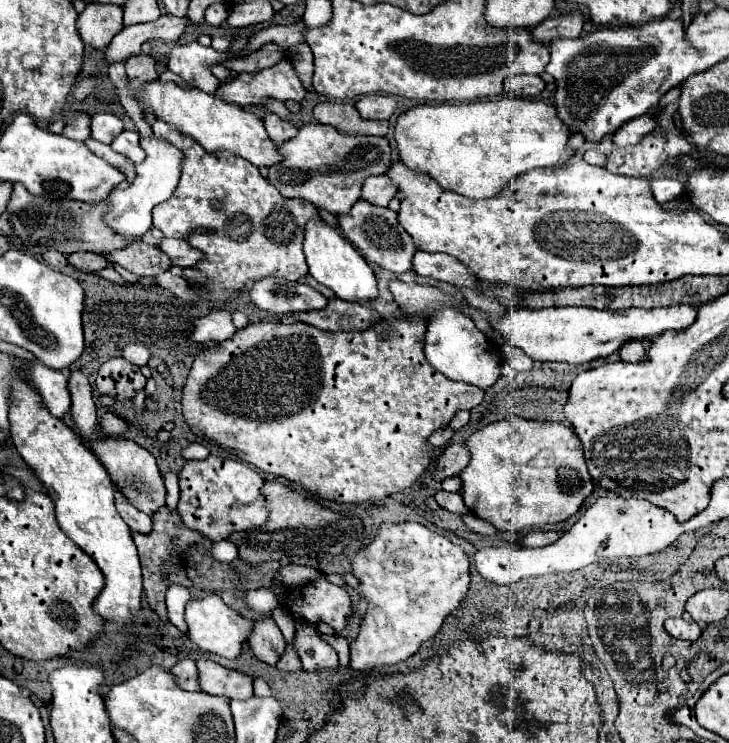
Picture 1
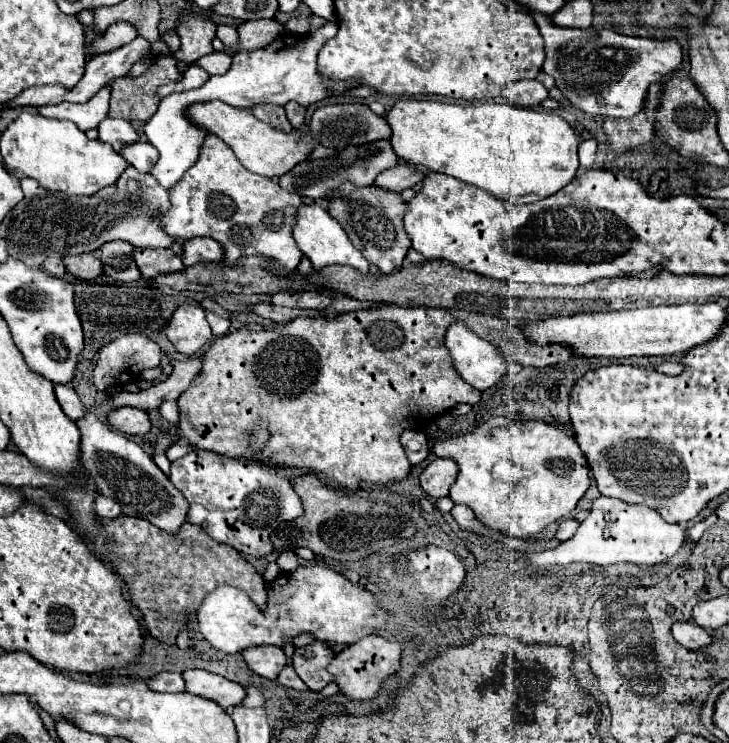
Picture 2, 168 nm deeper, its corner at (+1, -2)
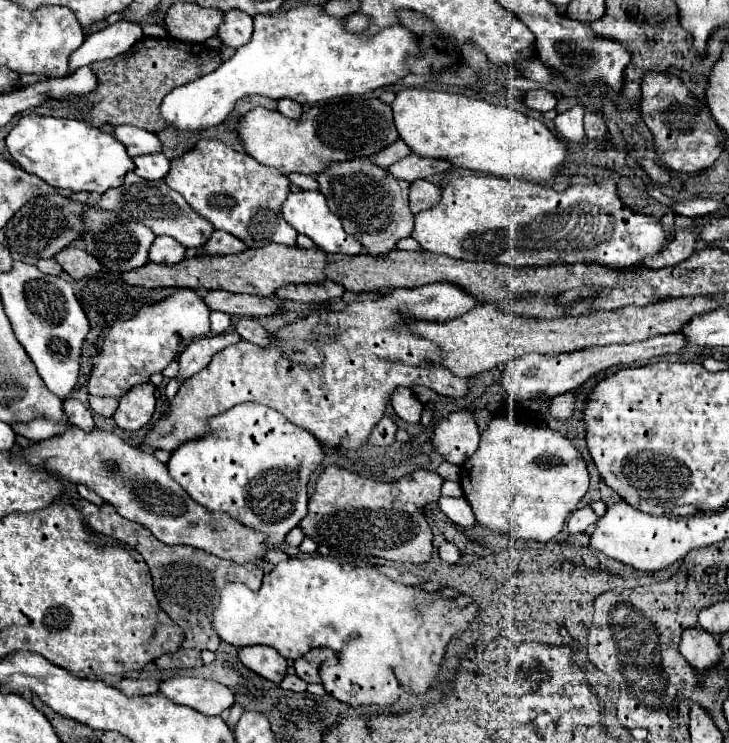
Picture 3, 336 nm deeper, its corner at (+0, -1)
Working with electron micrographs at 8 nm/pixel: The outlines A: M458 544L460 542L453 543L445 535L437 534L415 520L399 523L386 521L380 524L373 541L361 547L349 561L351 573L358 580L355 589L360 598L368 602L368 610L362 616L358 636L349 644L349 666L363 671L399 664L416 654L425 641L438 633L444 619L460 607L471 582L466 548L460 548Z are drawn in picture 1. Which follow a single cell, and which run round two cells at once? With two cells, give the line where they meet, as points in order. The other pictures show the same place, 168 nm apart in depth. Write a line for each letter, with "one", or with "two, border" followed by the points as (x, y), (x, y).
A: one

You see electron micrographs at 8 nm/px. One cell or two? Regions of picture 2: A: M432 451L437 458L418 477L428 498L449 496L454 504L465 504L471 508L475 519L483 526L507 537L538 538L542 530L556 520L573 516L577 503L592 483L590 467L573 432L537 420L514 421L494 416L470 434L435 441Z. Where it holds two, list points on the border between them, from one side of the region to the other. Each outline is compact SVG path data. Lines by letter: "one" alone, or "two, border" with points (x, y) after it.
A: two, border (437, 457), (452, 457), (457, 464), (457, 474), (449, 488), (449, 495)

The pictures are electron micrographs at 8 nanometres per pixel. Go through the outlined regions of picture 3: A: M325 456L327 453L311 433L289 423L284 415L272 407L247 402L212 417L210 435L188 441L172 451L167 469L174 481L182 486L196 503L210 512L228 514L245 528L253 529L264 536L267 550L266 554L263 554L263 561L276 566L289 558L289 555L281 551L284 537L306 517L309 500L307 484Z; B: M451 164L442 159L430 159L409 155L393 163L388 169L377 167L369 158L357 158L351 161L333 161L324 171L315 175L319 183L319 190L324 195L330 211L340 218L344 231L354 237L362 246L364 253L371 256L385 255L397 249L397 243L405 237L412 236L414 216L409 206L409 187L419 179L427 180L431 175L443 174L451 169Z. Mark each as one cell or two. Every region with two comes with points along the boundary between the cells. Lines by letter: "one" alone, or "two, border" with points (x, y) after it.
A: one
B: two, border (387, 169), (396, 178), (410, 183)

